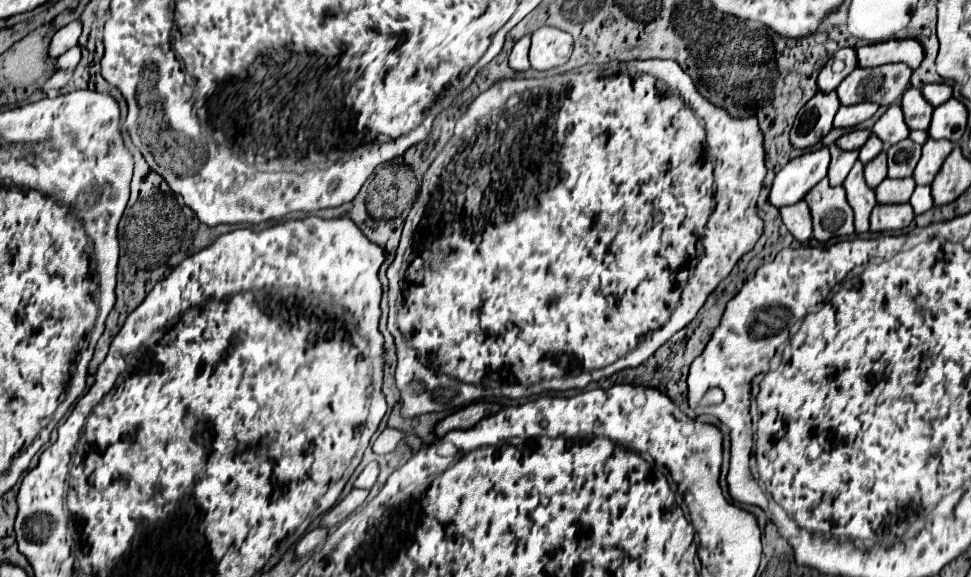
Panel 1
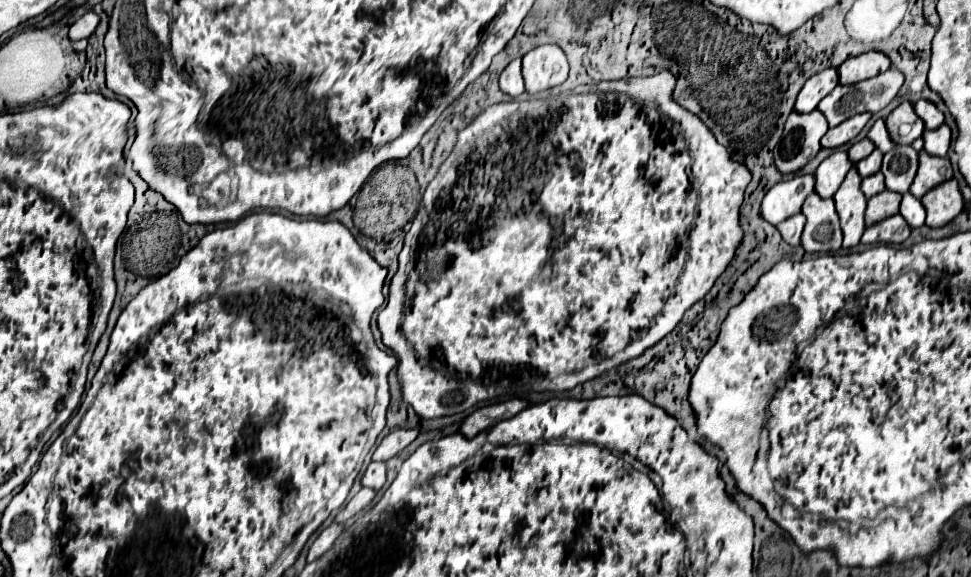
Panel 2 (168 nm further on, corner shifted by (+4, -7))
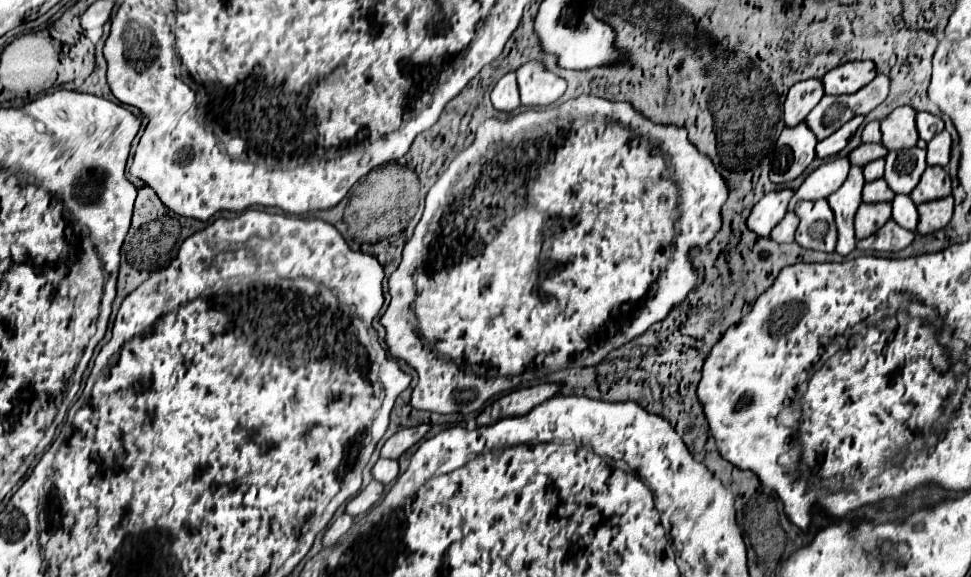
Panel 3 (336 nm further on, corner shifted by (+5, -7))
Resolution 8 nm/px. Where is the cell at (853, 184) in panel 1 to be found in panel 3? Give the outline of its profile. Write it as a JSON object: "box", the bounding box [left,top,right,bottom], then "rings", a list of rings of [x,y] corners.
{"box":[827,166,865,256],"rings":[[[851,166],[851,172],[845,180],[845,184],[833,192],[827,202],[835,214],[837,220],[837,230],[839,230],[839,242],[837,242],[837,252],[841,256],[847,256],[851,250],[855,250],[857,238],[855,238],[855,228],[853,228],[853,218],[855,212],[861,204],[861,188],[865,180],[861,174],[859,166]]]}

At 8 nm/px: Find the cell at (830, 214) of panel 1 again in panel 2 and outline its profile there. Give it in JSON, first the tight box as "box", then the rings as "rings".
{"box":[800,192,842,254],"rings":[[[812,192],[804,200],[802,214],[806,216],[806,226],[800,238],[802,248],[810,254],[838,252],[842,246],[842,230],[832,198],[824,200]]]}

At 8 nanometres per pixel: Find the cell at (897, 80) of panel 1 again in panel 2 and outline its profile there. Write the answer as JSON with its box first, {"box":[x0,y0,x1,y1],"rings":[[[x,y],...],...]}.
{"box":[818,68,904,128],"rings":[[[888,68],[870,80],[852,86],[836,86],[826,98],[820,100],[818,110],[824,114],[830,128],[860,112],[876,114],[894,100],[902,82],[904,74],[896,68]]]}

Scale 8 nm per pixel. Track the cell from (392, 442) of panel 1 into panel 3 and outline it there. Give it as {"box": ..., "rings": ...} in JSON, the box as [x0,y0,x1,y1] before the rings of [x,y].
{"box":[381,424,431,458],"rings":[[[419,424],[419,426],[403,428],[403,430],[395,432],[385,442],[385,446],[381,448],[381,458],[399,458],[407,448],[411,448],[413,444],[417,444],[429,430],[431,430],[429,424]]]}

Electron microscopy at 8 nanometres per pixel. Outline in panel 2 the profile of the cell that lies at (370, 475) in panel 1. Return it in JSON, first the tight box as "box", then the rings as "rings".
{"box":[362,462,386,490],"rings":[[[370,462],[362,476],[362,486],[380,490],[386,482],[386,462]]]}

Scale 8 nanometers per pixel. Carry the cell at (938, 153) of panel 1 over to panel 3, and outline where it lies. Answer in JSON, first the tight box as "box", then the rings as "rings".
{"box":[909,166,951,204],"rings":[[[927,166],[919,184],[909,194],[915,204],[945,198],[951,194],[951,178],[949,172],[941,166]]]}

